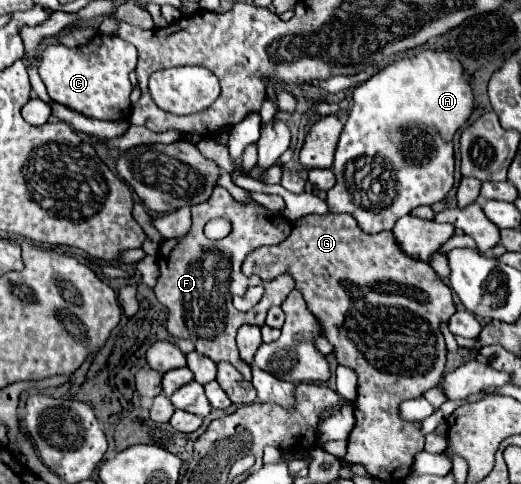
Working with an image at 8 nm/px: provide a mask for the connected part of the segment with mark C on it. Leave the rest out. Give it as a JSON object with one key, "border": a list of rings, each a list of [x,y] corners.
{"border":[[[96,34],[90,42],[78,48],[50,44],[40,58],[38,74],[54,102],[72,108],[96,120],[128,120],[130,108],[130,72],[136,68],[136,48],[118,36]]]}

